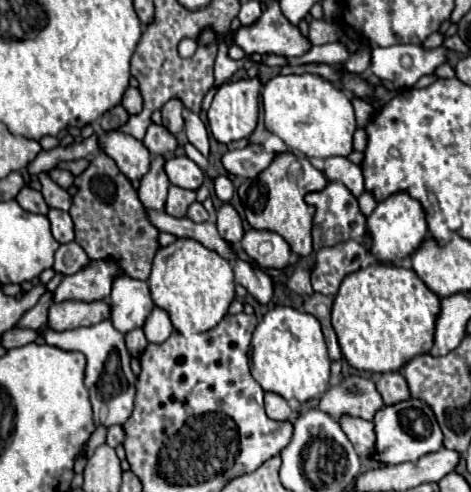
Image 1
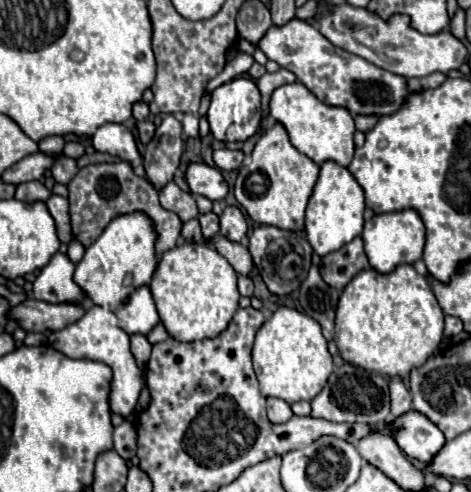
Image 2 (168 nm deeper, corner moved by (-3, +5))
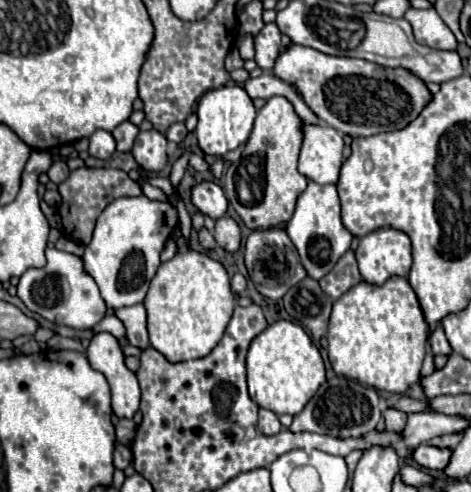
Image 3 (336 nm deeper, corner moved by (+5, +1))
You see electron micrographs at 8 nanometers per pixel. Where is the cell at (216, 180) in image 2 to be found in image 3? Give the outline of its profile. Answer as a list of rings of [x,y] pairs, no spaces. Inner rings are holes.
[[[204,180],[204,182],[194,184],[192,190],[190,190],[190,196],[192,196],[194,206],[196,206],[202,214],[206,214],[206,216],[210,216],[210,218],[214,218],[214,220],[226,214],[228,200],[226,200],[224,190],[222,190],[216,182]]]

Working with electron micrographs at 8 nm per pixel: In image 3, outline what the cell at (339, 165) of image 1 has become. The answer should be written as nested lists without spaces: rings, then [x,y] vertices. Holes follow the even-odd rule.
[[[312,180],[308,182],[308,188],[298,196],[294,216],[290,218],[286,232],[292,238],[308,276],[312,276],[314,280],[320,280],[334,268],[334,264],[350,248],[352,238],[354,238],[348,232],[348,228],[344,228],[342,208],[340,208],[340,198],[338,198],[336,186],[334,184],[316,184]]]

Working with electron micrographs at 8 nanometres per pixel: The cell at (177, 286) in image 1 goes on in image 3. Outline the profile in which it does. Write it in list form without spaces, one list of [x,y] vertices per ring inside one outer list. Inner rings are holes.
[[[184,250],[178,252],[172,260],[162,262],[156,276],[150,280],[148,294],[144,298],[144,306],[148,312],[148,332],[150,332],[150,344],[162,352],[170,362],[182,362],[182,360],[192,360],[192,358],[202,358],[206,356],[222,338],[236,300],[230,292],[230,276],[226,274],[224,266],[216,260],[212,260],[206,254],[200,254],[196,250]]]

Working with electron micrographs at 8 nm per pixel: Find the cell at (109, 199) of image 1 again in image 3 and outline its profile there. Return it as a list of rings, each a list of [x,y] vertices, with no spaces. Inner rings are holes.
[[[78,168],[72,170],[68,180],[64,180],[58,186],[60,194],[62,194],[62,206],[60,206],[60,216],[62,216],[62,226],[64,232],[68,236],[72,236],[74,240],[82,242],[84,246],[90,242],[92,232],[94,232],[94,224],[100,216],[100,212],[116,198],[122,196],[142,196],[142,188],[138,182],[130,180],[130,176],[122,170],[114,170],[114,168]]]

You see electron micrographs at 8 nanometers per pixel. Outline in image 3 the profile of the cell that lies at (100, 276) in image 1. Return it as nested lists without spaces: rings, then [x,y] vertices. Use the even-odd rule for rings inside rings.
[[[136,196],[136,198],[118,198],[106,206],[106,210],[100,214],[96,222],[96,230],[90,244],[84,248],[82,262],[88,276],[96,280],[108,310],[134,306],[144,300],[148,282],[152,280],[152,276],[160,266],[160,252],[166,240],[170,238],[170,234],[174,232],[176,224],[178,224],[178,212],[174,206],[170,206],[170,202],[154,202],[154,200],[148,200],[146,196]]]

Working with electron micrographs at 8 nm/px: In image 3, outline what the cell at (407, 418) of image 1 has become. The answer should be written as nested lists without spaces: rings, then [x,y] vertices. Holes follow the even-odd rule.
[[[420,444],[412,450],[412,460],[426,468],[426,470],[442,470],[446,468],[450,460],[450,450],[448,448],[434,448],[428,444]]]

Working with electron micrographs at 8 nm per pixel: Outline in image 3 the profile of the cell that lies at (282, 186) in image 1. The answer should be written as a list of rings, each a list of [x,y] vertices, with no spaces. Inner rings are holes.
[[[274,96],[266,102],[264,108],[258,110],[254,130],[246,142],[246,148],[242,152],[242,158],[260,156],[262,158],[262,170],[258,176],[258,186],[252,188],[252,176],[246,170],[246,164],[240,162],[236,168],[236,176],[232,176],[232,168],[228,168],[224,178],[224,192],[234,206],[236,214],[242,218],[242,222],[250,230],[264,230],[282,226],[292,218],[294,206],[298,196],[308,184],[308,178],[298,172],[298,152],[302,144],[302,122],[296,116],[292,104],[282,98]]]

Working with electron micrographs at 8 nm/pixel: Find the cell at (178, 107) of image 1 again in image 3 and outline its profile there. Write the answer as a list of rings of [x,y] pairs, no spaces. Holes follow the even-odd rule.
[[[154,128],[148,132],[140,132],[132,154],[134,160],[146,170],[146,172],[160,172],[164,170],[166,162],[168,162],[168,140],[164,134],[156,132]]]

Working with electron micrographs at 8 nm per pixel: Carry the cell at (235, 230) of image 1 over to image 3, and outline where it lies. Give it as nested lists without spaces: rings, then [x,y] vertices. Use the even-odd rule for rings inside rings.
[[[222,216],[216,220],[214,238],[226,252],[236,252],[240,248],[240,226],[230,216]]]

